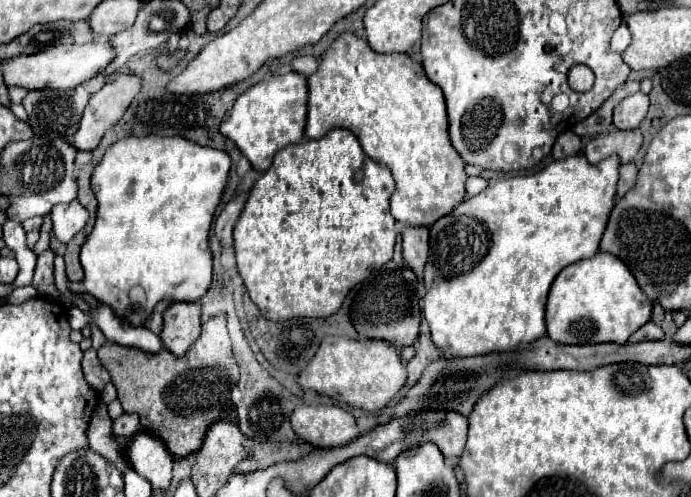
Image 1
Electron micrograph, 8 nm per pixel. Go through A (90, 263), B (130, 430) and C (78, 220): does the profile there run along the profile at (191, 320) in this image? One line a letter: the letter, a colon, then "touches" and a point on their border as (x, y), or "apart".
A: touches (184, 301)
B: apart
C: apart

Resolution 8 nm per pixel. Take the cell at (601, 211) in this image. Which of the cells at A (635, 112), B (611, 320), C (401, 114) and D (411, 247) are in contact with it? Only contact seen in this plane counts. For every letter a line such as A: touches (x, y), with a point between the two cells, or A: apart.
A: apart
B: touches (553, 281)
C: touches (445, 214)
D: touches (427, 255)

